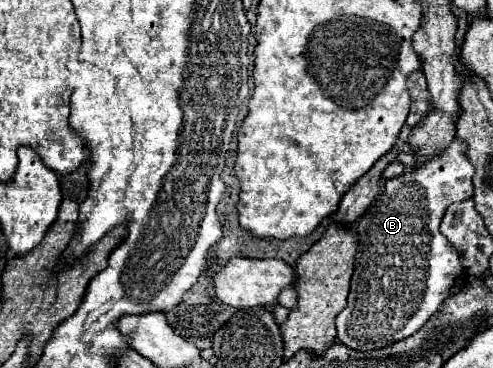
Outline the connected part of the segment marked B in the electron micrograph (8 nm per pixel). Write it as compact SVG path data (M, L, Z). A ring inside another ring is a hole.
M455 138L455 140L449 144L449 148L445 148L445 150L441 152L441 156L435 156L435 158L425 160L423 166L419 166L419 168L411 168L411 174L407 174L407 170L405 170L401 176L387 180L383 194L379 194L379 196L375 198L375 202L367 208L367 212L357 220L355 230L357 230L357 246L359 246L359 250L357 250L357 254L355 254L355 270L353 270L353 278L351 278L349 302L347 302L345 310L337 316L337 342L345 344L347 348L353 348L353 350L379 350L379 348L385 348L385 346L389 346L389 344L395 344L395 342L399 342L399 340L411 336L413 332L417 332L417 330L439 310L439 306L445 302L445 298L457 294L457 292L461 290L461 286L466 285L467 273L463 264L461 264L461 260L459 260L459 252L457 252L457 250L443 238L443 234L439 232L439 224L441 224L441 218L443 218L447 206L453 204L453 202L461 202L461 200L467 200L467 198L473 196L473 182L471 182L471 178L473 178L473 164L471 164L469 158L465 156L465 150L467 150L467 144L465 144L463 140Z

